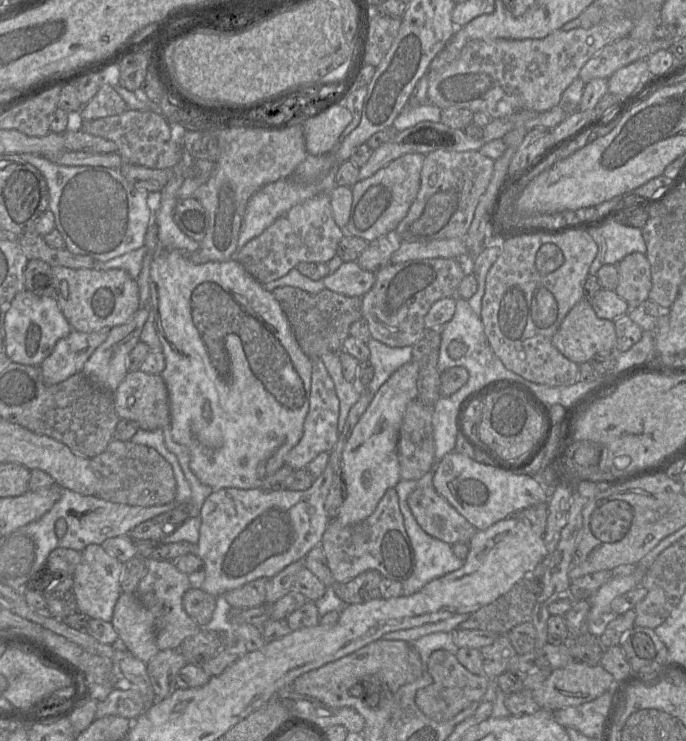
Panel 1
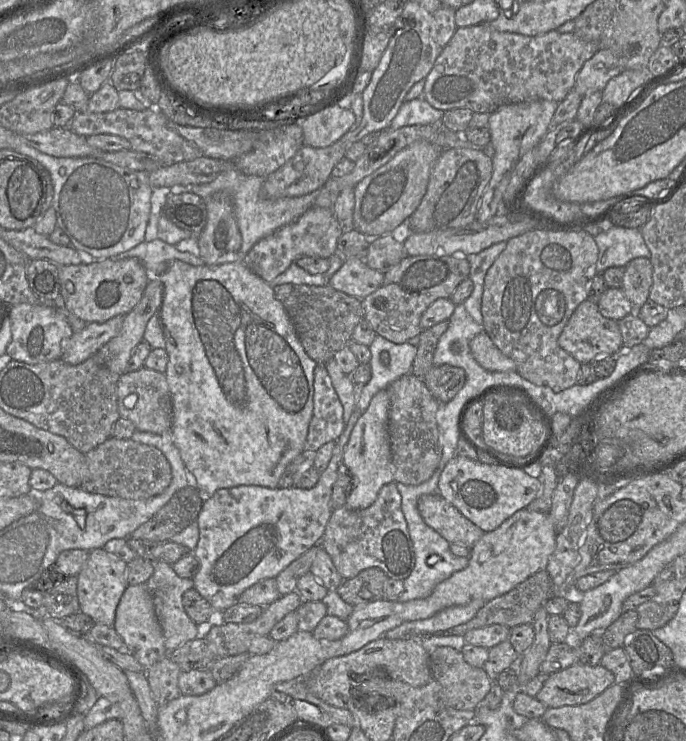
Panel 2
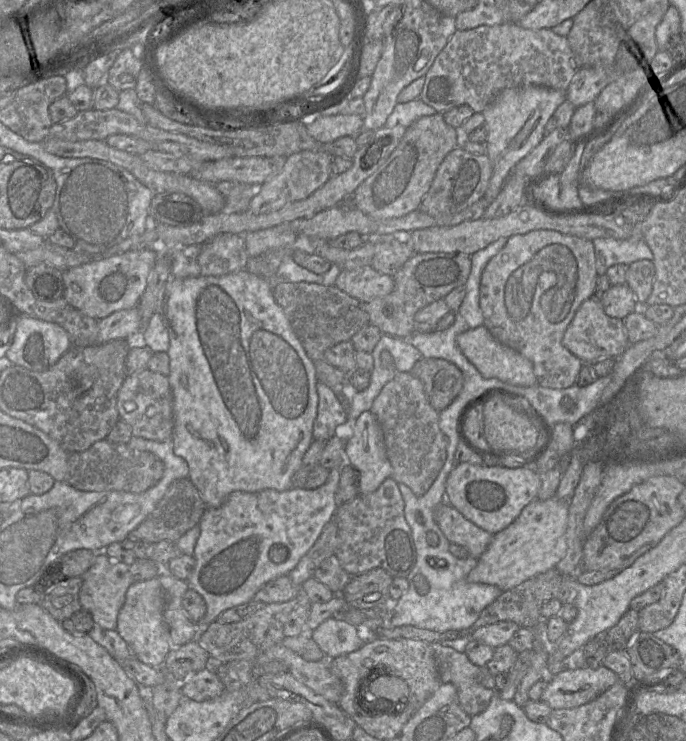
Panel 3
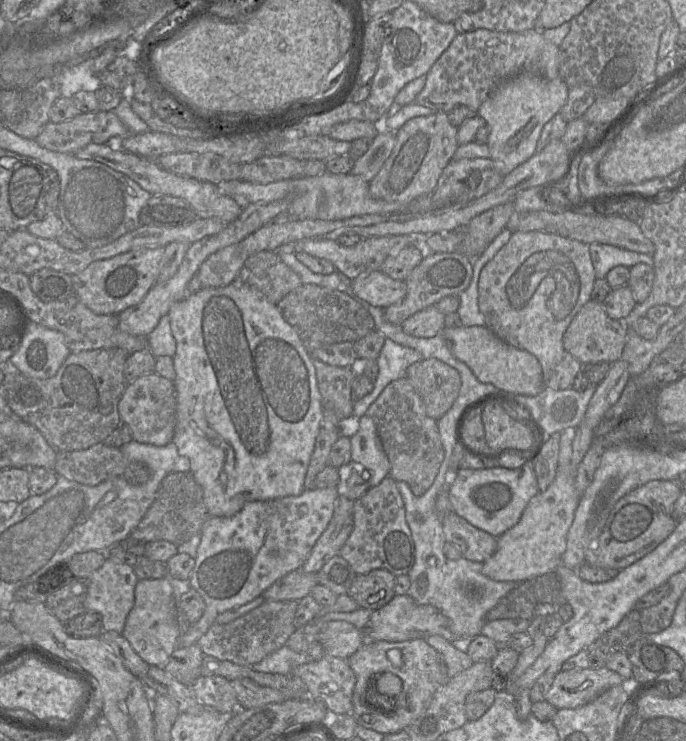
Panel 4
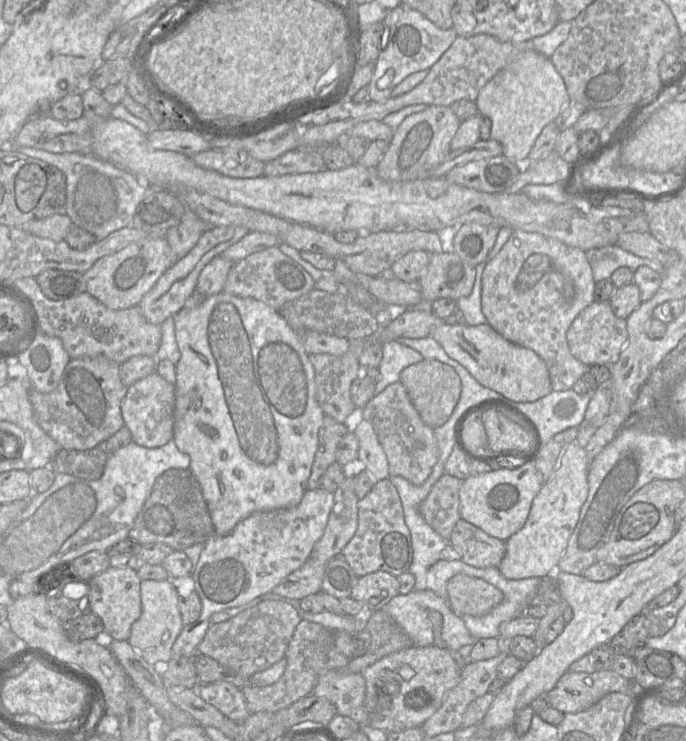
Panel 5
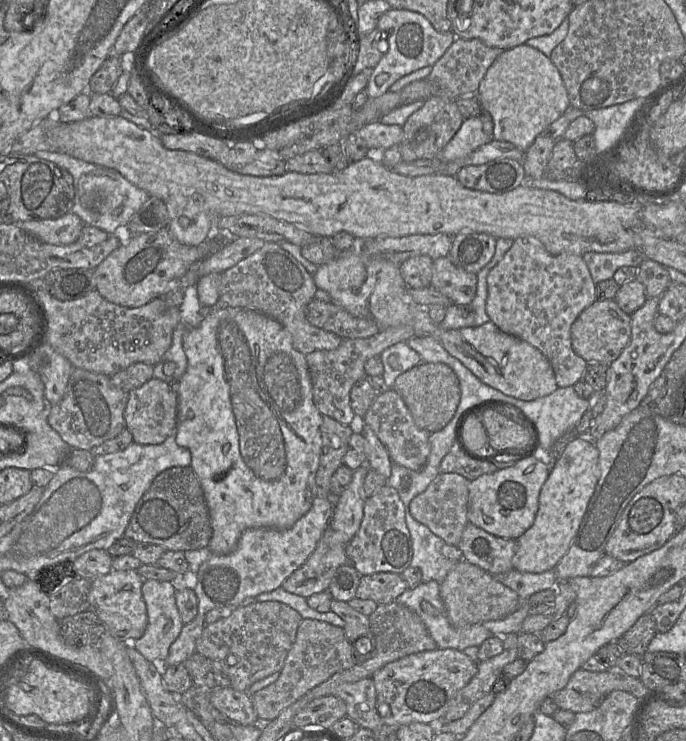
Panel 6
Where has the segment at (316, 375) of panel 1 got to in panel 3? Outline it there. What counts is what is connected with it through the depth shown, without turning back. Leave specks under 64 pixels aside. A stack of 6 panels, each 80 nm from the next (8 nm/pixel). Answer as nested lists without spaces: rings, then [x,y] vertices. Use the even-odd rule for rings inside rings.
[[[317,381],[318,394],[317,416],[313,423],[313,440],[328,441],[335,434],[335,429],[348,419],[347,406],[325,384]]]

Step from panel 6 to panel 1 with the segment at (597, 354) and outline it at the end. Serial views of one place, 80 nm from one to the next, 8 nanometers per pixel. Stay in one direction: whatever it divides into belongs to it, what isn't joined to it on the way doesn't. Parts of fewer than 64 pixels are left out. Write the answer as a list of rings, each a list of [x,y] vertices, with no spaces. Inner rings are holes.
[[[582,299],[568,312],[553,335],[552,343],[570,361],[576,364],[589,362],[597,354],[615,350],[615,324],[614,321],[599,318],[590,301]]]

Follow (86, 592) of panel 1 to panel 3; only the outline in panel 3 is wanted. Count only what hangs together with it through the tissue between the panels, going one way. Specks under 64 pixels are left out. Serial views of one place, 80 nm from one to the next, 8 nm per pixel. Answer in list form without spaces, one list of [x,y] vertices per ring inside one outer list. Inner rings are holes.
[[[101,551],[96,554],[91,567],[81,576],[82,586],[79,591],[79,601],[82,610],[92,615],[96,626],[116,630],[119,611],[125,602],[126,592],[132,584],[129,566],[121,561],[114,561]]]

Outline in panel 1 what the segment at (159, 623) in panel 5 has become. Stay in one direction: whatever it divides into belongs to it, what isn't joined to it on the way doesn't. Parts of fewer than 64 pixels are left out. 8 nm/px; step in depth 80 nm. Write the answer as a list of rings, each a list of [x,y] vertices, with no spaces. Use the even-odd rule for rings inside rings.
[[[121,593],[111,624],[119,636],[119,645],[144,663],[160,651],[156,643],[154,617],[135,593]]]

